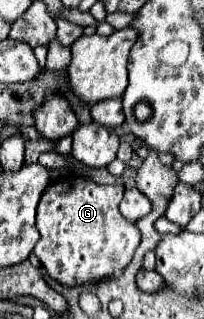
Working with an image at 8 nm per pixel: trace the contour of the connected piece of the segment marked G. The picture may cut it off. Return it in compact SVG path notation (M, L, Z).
M78 175L54 179L44 189L36 215L40 239L34 255L52 279L64 285L94 283L114 275L132 261L140 243L140 231L136 223L120 215L118 203L122 195L124 185L98 185Z

